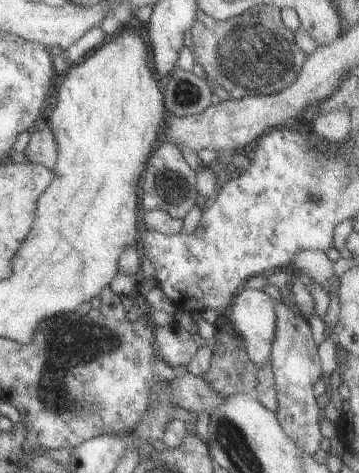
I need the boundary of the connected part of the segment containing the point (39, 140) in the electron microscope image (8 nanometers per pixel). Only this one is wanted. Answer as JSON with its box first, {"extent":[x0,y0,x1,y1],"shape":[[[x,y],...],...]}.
{"extent":[24,128,57,170],"shape":[[[51,128],[34,129],[24,153],[30,162],[52,170],[57,158],[57,142]]]}

